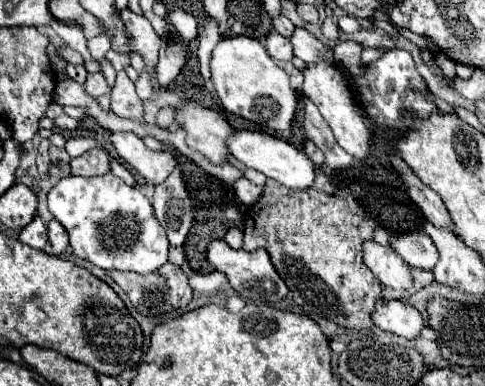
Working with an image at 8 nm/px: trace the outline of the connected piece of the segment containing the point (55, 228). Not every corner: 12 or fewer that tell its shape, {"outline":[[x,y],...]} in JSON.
{"outline":[[49,221],[49,243],[55,255],[69,247],[63,225]]}

